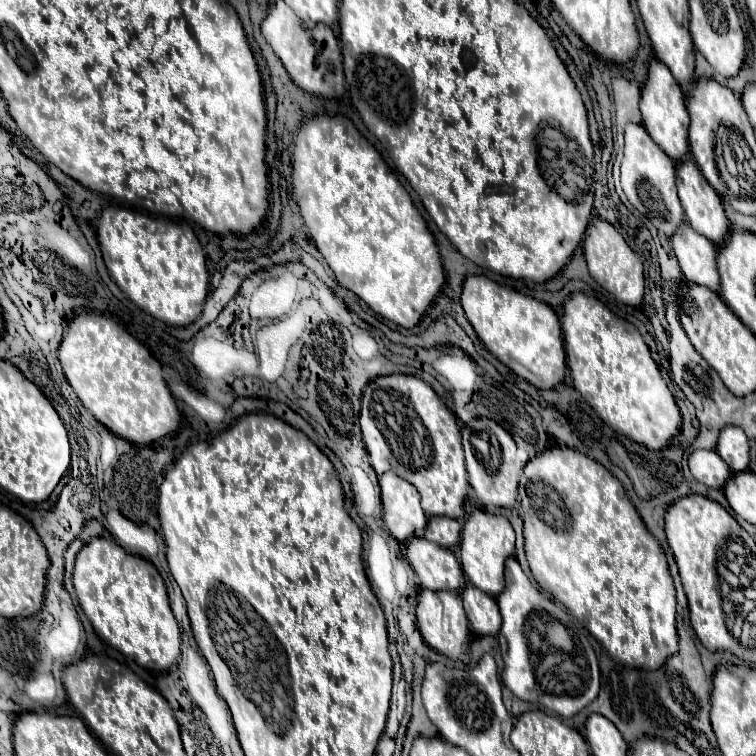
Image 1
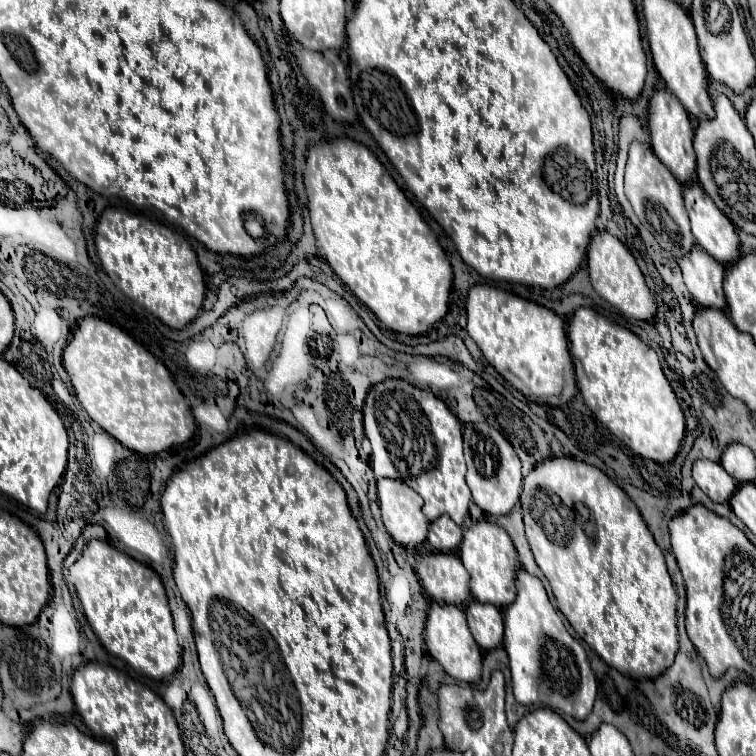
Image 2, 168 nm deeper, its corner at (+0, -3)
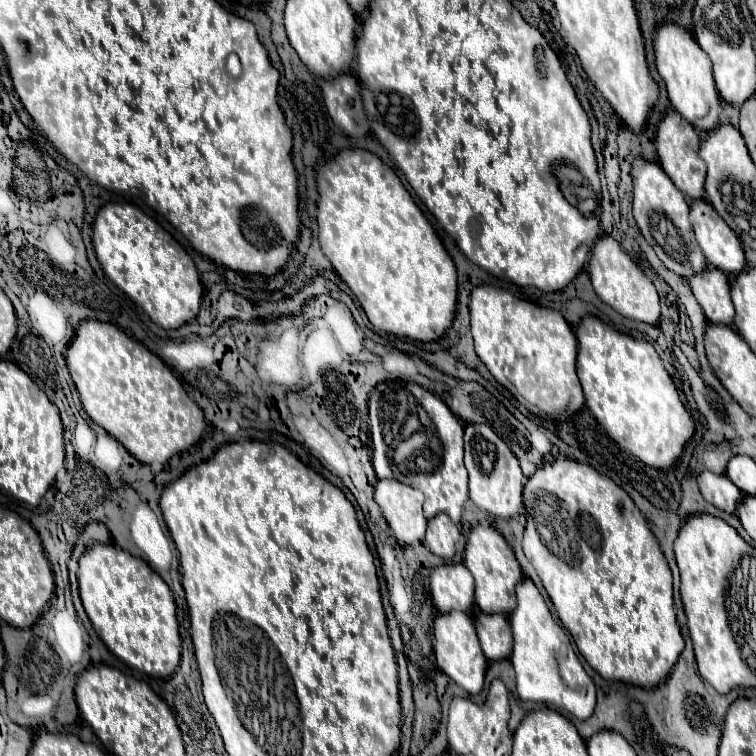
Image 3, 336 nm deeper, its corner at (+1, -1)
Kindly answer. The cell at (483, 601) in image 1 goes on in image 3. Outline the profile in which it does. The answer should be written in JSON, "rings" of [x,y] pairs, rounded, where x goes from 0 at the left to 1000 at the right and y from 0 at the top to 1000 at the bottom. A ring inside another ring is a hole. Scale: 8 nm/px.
{"rings":[[[632,811],[627,816],[630,837],[646,874],[667,872],[677,861],[677,837],[672,829],[672,819],[661,811]]]}

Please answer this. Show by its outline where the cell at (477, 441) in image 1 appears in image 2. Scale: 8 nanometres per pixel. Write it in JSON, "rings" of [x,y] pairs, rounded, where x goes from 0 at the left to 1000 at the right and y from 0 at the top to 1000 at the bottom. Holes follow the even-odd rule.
{"rings":[[[615,562],[612,567],[615,581],[615,610],[618,610],[618,642],[626,652],[626,663],[631,671],[644,681],[671,681],[687,663],[692,628],[689,628],[689,610],[676,591],[676,586],[649,567],[647,562]]]}

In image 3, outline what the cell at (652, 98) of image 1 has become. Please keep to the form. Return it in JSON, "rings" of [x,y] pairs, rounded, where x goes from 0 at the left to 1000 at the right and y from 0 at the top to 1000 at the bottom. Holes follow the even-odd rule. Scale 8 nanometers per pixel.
{"rings":[[[884,144],[870,165],[868,173],[868,200],[873,221],[881,226],[881,231],[892,239],[892,245],[913,263],[929,263],[931,261],[931,234],[934,234],[934,216],[923,205],[926,194],[926,179],[921,171],[892,144]]]}

